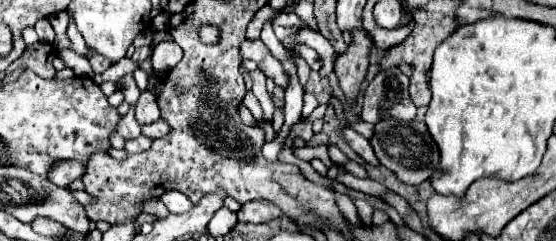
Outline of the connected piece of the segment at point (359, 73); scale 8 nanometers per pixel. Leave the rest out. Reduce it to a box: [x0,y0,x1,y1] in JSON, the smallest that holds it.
[334,30,374,104]

